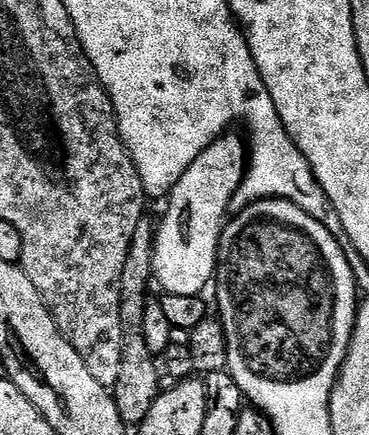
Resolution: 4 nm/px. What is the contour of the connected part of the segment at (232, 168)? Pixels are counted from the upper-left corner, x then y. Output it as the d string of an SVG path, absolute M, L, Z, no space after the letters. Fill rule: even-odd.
M225 134L219 136L208 149L182 174L182 178L177 182L170 195L167 197L168 209L164 212L164 221L159 221L155 229L155 252L153 254L153 273L157 285L164 287L167 294L194 294L201 295L204 287L213 283L216 275L216 255L220 245L220 231L230 216L232 199L240 190L240 185L244 183L244 174L248 162L249 149L246 147L246 140L243 135L232 136Z

